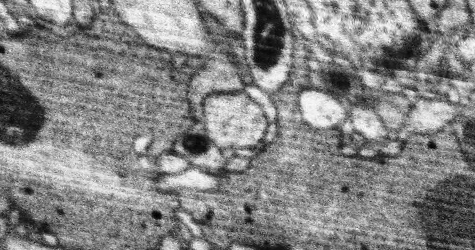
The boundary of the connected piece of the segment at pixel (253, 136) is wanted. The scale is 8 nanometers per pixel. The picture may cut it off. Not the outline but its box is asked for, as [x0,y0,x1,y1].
[203,91,269,148]

